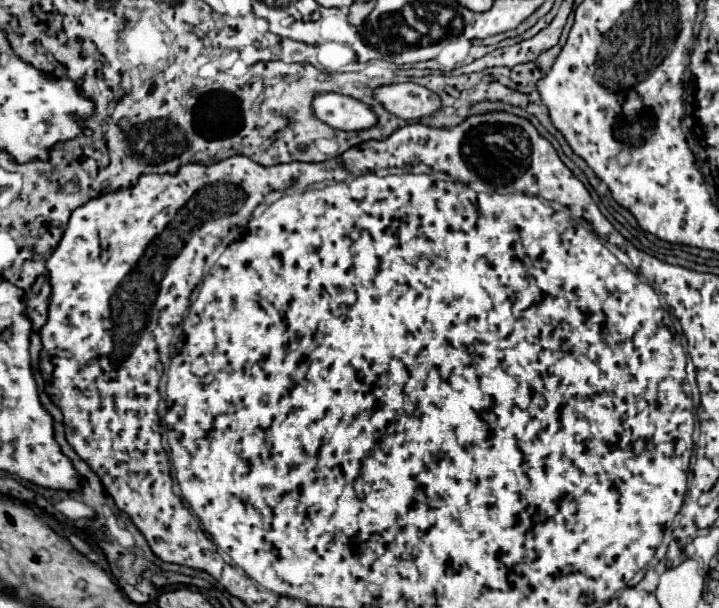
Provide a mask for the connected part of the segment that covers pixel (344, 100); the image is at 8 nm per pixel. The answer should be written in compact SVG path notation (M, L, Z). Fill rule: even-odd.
M322 93L312 101L314 115L334 129L364 131L378 123L376 113L366 103L338 93Z

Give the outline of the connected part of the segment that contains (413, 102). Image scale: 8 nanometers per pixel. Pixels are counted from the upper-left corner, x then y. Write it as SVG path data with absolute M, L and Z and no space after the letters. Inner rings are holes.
M396 83L380 87L376 89L376 99L390 113L406 121L434 115L442 107L442 101L434 91L416 83Z

